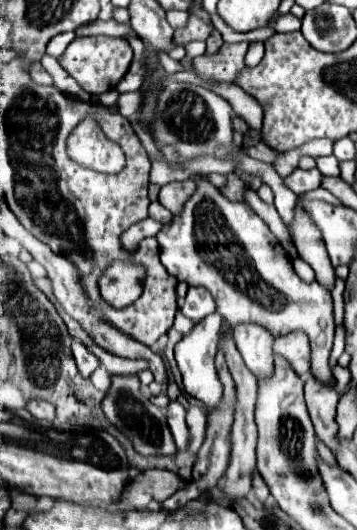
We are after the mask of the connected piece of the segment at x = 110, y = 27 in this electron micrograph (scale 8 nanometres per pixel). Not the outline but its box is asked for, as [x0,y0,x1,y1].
[76,19,132,39]

